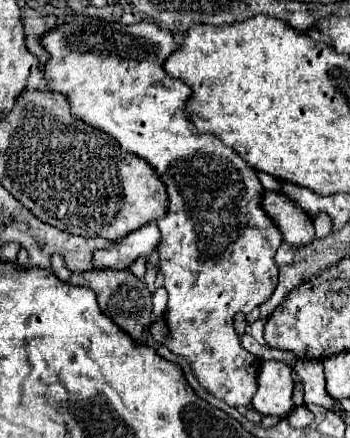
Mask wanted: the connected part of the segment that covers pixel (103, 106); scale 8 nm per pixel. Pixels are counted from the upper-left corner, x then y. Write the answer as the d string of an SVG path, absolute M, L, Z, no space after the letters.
M76 16L42 34L40 44L50 54L42 68L42 78L48 82L46 90L64 94L68 98L72 118L106 132L124 152L146 160L166 186L170 206L166 216L156 220L162 234L158 244L160 270L168 292L168 306L164 312L168 328L166 346L174 354L188 358L200 384L216 398L230 406L250 404L256 394L260 360L256 358L254 366L254 356L242 348L240 336L234 330L234 314L248 314L270 298L278 282L274 254L282 244L282 240L276 240L276 226L260 208L262 186L256 178L256 170L250 168L232 148L226 148L216 136L196 134L196 128L184 112L190 88L180 80L168 78L162 70L164 60L178 46L166 28L148 22L124 26L120 22Z

